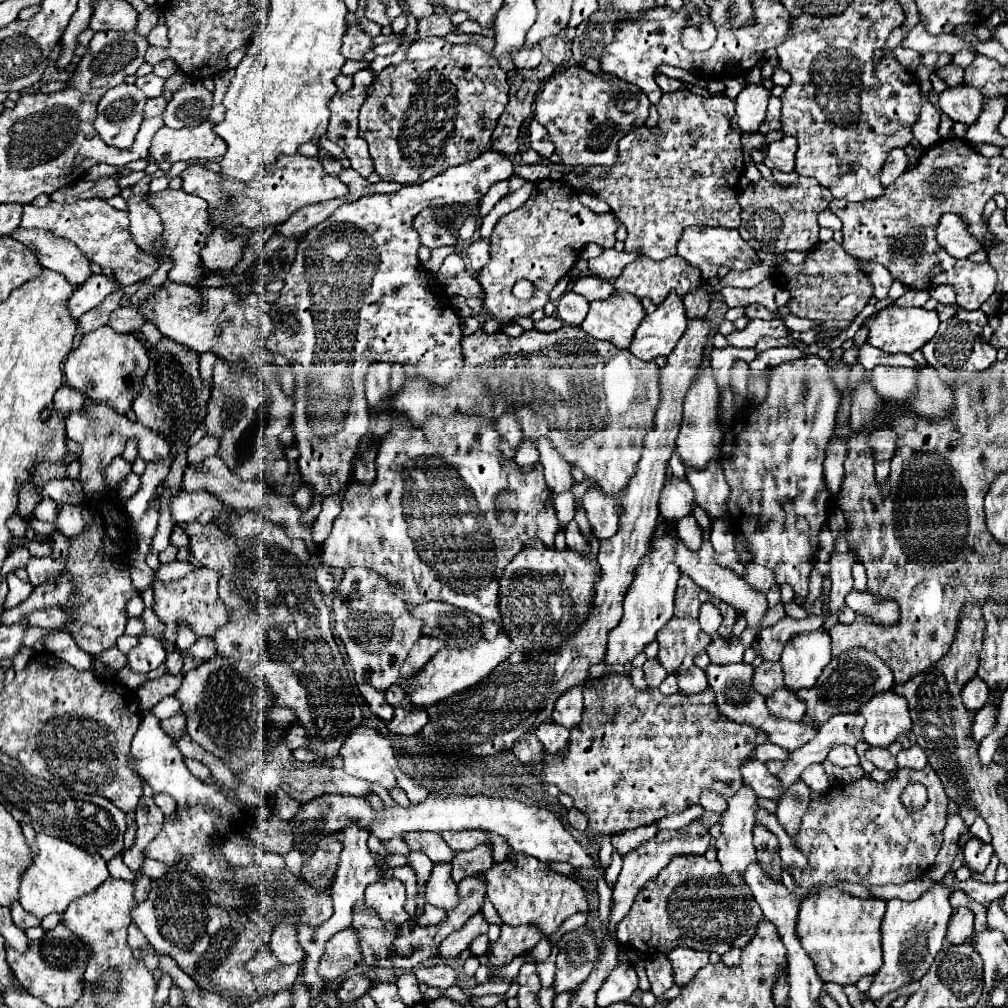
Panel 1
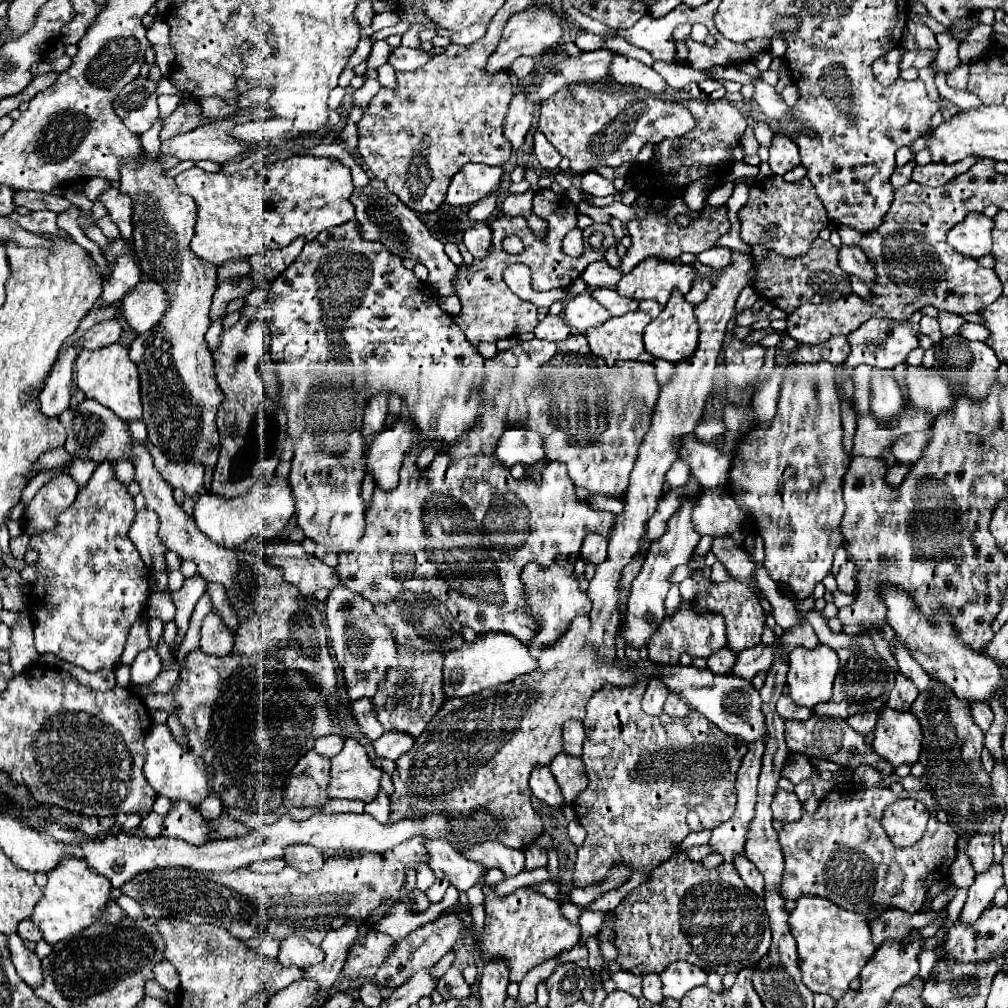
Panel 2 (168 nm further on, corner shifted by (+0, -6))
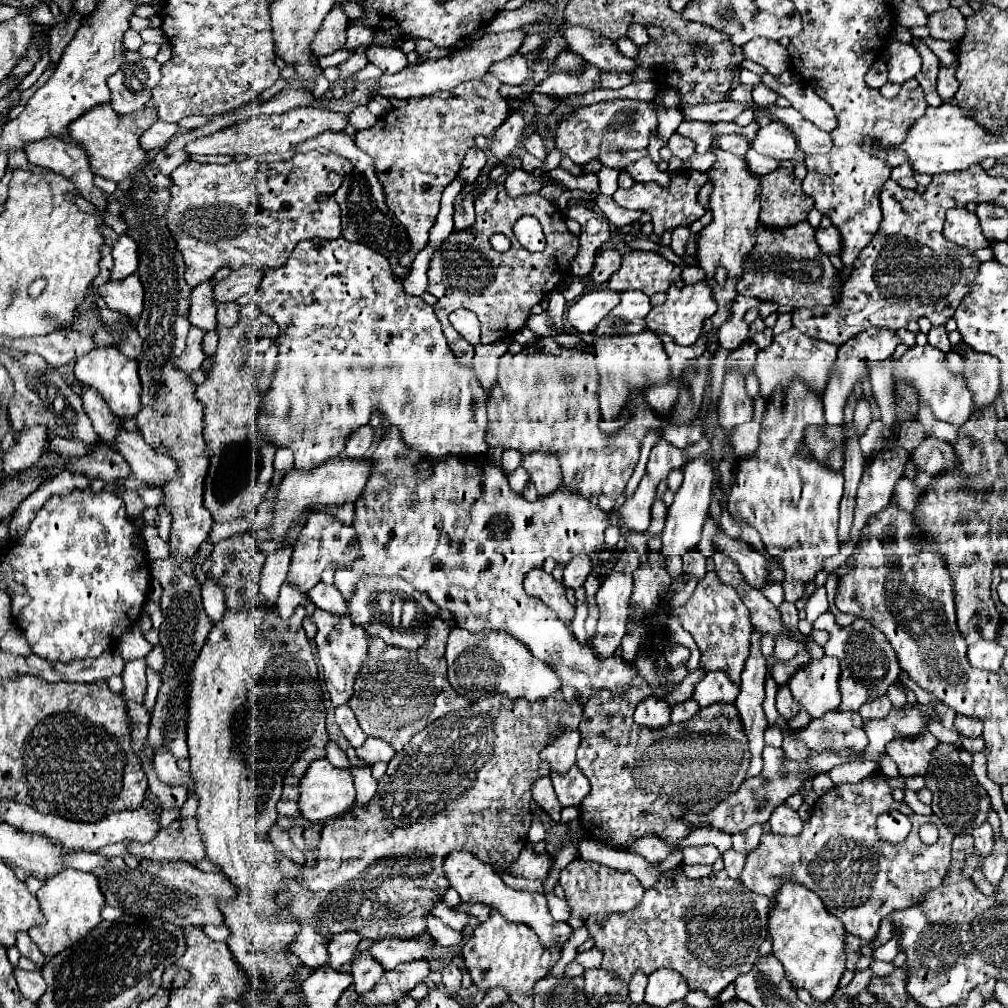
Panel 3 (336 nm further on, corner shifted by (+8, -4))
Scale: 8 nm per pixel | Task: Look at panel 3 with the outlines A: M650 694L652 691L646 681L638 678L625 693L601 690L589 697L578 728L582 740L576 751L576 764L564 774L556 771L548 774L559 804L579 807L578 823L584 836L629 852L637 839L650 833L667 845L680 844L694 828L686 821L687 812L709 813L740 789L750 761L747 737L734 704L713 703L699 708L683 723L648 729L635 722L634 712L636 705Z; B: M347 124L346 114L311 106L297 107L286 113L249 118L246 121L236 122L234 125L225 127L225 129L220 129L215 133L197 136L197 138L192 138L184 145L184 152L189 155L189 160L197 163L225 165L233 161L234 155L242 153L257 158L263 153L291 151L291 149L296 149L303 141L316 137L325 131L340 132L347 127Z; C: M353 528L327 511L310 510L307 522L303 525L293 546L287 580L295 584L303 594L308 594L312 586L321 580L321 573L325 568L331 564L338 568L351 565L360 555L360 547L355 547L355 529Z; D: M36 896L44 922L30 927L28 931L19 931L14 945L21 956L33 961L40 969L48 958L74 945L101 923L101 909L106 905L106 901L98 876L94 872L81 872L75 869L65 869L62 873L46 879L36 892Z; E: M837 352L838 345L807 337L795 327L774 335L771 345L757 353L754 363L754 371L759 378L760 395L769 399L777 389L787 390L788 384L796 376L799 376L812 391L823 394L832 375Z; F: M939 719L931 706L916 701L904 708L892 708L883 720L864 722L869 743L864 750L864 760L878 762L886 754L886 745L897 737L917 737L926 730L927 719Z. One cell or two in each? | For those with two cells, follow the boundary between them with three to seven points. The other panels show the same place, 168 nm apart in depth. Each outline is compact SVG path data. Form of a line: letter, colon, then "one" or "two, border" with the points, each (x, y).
A: two, border (575, 764), (586, 777), (590, 786), (588, 792), (581, 799), (580, 806)
B: two, border (189, 155), (194, 153), (229, 154), (232, 157)
C: one
D: two, border (28, 931), (30, 938), (47, 958)
E: one
F: one

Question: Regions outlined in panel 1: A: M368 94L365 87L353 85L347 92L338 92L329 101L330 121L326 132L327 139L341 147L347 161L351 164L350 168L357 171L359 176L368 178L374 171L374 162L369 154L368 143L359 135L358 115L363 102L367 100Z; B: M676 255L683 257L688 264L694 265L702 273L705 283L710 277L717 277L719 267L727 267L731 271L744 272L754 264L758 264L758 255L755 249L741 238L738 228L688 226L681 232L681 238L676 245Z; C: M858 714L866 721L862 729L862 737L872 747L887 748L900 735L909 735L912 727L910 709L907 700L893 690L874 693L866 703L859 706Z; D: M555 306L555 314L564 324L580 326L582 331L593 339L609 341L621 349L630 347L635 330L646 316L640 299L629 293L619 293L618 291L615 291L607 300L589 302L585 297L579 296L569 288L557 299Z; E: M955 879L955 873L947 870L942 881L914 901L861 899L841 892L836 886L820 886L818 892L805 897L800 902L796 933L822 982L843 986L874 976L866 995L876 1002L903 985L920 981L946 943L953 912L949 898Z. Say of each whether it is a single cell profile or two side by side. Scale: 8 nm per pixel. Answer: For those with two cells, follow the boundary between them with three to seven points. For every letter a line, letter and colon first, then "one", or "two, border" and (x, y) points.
A: one
B: one
C: one
D: two, border (590, 302), (586, 315), (580, 325)
E: two, border (886, 900), (880, 924), (882, 964), (873, 975)

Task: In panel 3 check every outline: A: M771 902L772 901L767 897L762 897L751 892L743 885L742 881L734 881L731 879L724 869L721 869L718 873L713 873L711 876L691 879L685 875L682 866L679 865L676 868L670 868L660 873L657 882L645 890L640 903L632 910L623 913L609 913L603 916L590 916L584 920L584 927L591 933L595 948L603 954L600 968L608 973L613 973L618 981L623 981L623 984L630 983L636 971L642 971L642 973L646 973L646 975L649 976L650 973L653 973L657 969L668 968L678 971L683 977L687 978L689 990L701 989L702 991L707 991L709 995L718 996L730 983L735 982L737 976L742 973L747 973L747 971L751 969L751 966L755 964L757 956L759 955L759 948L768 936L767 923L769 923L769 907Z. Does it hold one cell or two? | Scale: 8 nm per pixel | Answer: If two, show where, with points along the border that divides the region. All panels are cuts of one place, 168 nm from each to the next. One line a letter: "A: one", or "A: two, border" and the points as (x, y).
A: one

